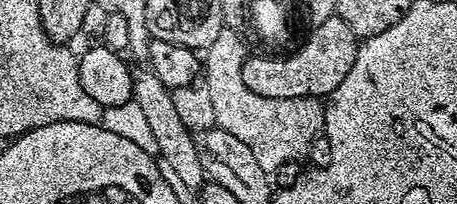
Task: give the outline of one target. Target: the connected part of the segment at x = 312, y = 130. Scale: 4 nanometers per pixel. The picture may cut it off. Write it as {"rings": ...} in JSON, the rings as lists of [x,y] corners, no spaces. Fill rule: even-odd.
{"rings":[[[225,27],[203,54],[202,77],[210,91],[210,103],[214,103],[216,125],[242,139],[254,151],[259,166],[272,175],[284,163],[299,160],[309,152],[311,143],[323,130],[324,105],[315,97],[266,99],[262,95],[254,95],[242,79],[246,60],[244,39],[241,34]]]}

